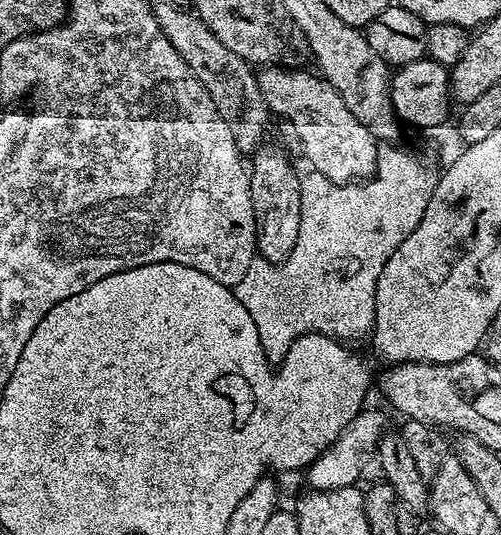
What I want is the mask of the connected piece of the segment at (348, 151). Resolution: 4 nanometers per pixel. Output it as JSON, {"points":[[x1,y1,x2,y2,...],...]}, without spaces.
{"points":[[269,65,257,75,257,84,265,105,274,116,282,115,293,122,297,139,305,150,312,170,323,173,332,183,364,181,377,170,378,140,358,121,355,113,343,105,343,97,320,74,308,75,305,69,286,69]]}

